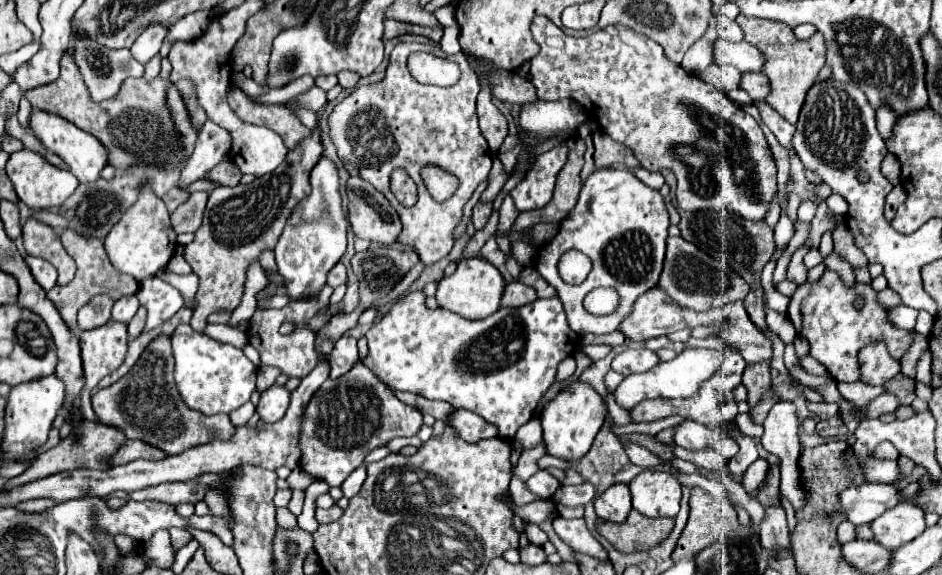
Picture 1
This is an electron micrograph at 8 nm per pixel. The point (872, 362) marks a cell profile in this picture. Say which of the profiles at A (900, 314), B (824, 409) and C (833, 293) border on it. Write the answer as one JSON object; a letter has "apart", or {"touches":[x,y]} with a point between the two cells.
{"A":"apart","B":"apart","C":{"touches":[866,345]}}

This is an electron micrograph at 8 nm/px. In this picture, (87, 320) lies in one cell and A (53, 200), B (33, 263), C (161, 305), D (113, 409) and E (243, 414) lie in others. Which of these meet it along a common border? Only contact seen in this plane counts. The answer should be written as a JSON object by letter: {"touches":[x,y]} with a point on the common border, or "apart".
{"A":"apart","B":"apart","C":"apart","D":"apart","E":"apart"}

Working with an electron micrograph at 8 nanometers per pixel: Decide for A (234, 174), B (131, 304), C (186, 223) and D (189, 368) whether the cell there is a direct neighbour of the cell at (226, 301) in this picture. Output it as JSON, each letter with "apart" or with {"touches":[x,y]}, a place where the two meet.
{"A":{"touches":[226,185]},"B":"apart","C":{"touches":[203,213]},"D":{"touches":[194,329]}}

